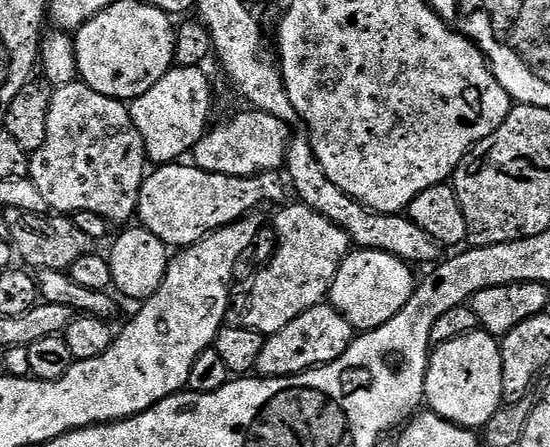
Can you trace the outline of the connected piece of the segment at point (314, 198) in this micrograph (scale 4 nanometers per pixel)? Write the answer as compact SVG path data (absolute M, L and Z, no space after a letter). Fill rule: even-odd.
M295 135L291 139L284 165L284 172L288 180L288 175L290 175L289 183L292 185L293 195L294 192L298 195L295 197L301 204L316 210L316 214L324 214L324 218L328 218L330 222L336 222L336 226L340 226L350 235L351 245L359 249L390 252L411 266L419 266L418 264L430 266L439 259L438 241L432 238L432 234L428 234L428 230L420 230L420 226L416 226L416 222L410 219L409 215L372 212L368 206L364 206L344 190L340 190L340 186L336 186L336 182L332 182L324 174L324 166L320 166L316 158L316 150L310 144L309 135L301 135ZM292 183L294 183L294 188Z

